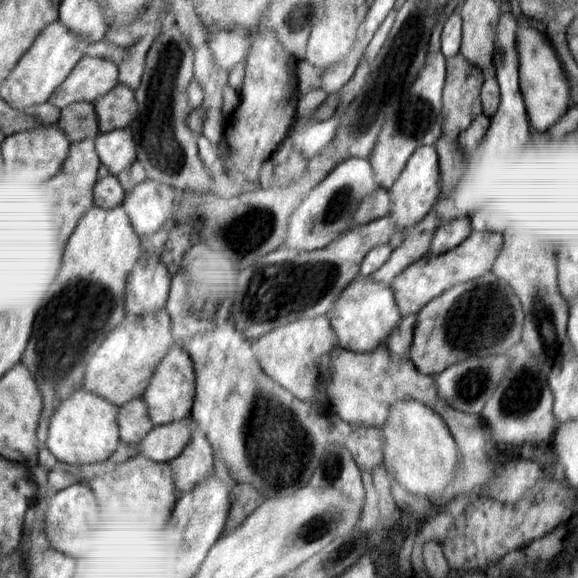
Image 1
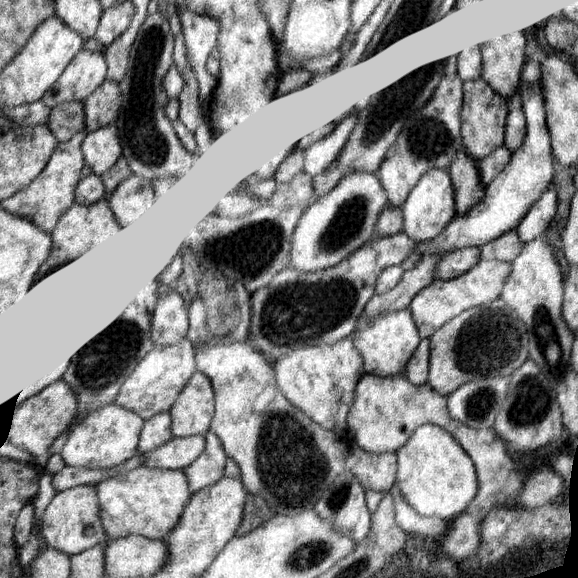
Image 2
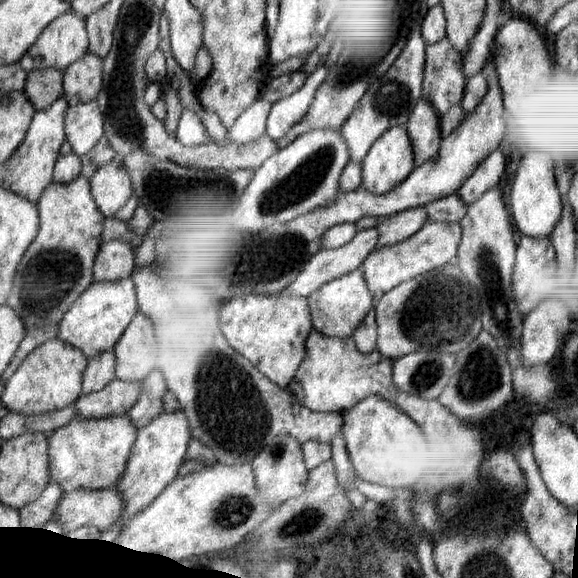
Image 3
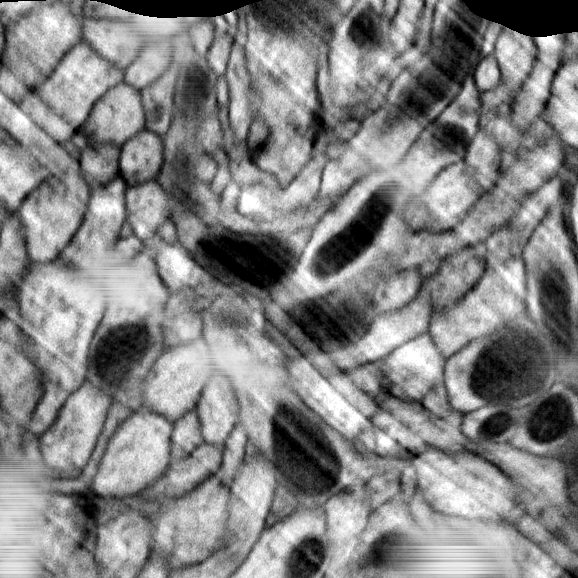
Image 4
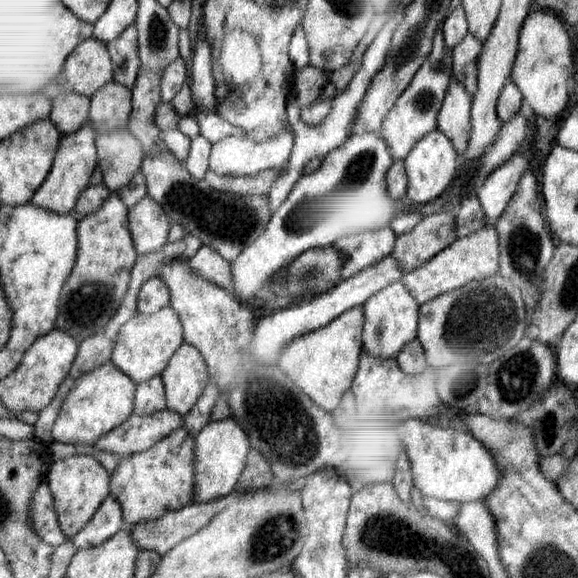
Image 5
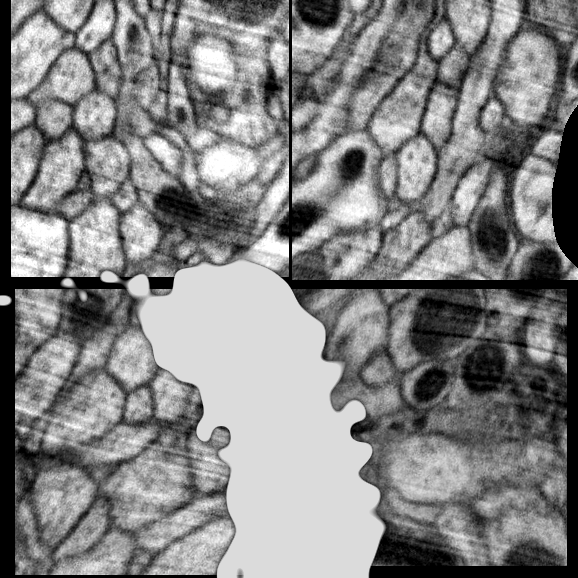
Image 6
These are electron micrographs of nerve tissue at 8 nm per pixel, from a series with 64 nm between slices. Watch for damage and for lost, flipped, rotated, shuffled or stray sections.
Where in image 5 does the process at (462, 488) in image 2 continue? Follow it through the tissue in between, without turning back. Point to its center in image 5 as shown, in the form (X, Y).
(449, 465)

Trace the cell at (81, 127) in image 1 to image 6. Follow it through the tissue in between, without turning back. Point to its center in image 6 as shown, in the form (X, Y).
(55, 119)

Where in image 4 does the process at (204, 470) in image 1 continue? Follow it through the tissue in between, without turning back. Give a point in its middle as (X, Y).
(234, 458)

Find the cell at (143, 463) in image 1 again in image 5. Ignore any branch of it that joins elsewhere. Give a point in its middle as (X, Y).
(149, 485)

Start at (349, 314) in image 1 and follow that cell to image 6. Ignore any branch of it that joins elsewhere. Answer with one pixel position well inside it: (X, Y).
(363, 329)

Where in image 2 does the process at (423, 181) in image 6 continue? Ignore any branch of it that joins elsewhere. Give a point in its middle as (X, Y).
(429, 210)

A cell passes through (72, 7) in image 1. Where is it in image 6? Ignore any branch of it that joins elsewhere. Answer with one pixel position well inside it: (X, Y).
(72, 6)

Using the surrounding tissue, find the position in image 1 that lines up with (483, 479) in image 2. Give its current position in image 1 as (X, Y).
(470, 468)

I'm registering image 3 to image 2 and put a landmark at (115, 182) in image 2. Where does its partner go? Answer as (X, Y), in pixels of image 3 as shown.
(94, 162)

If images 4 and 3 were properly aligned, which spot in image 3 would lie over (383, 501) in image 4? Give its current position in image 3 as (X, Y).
(315, 467)

